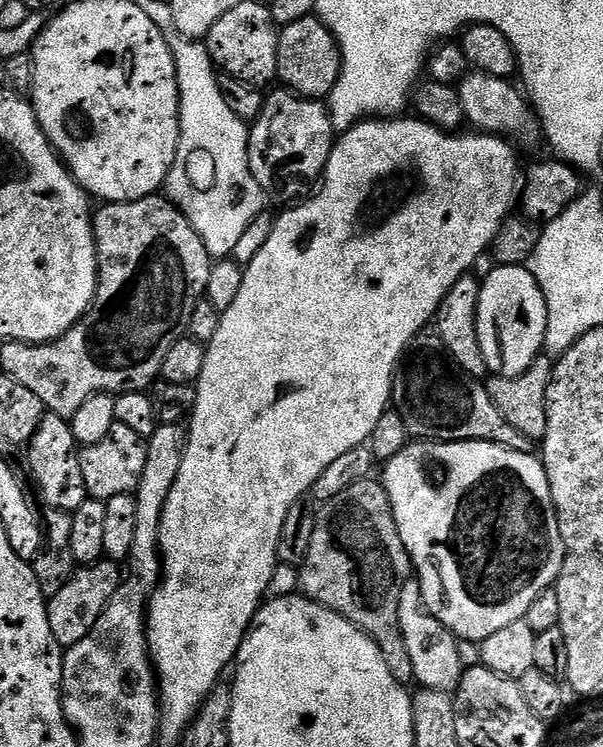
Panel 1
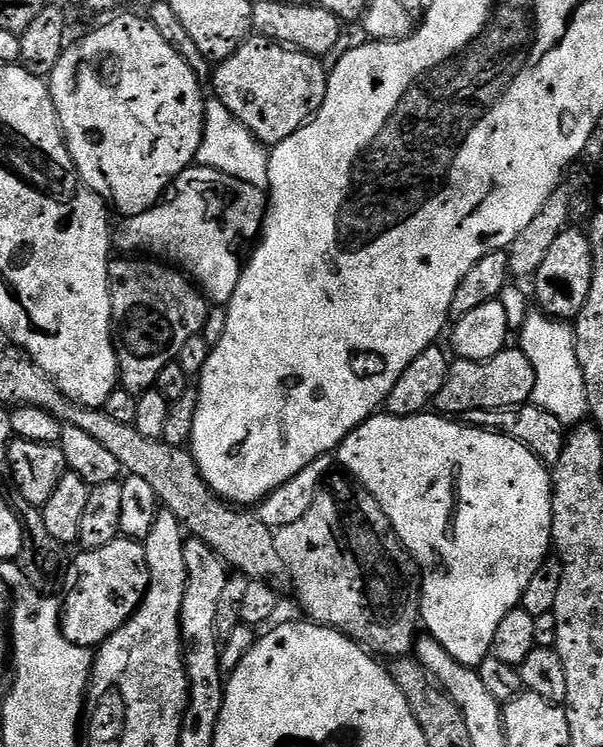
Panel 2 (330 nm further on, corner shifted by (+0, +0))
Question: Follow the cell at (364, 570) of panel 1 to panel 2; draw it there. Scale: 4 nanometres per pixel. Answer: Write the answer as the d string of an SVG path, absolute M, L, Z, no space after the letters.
M329 474L324 479L323 487L314 498L314 506L310 506L310 510L306 510L306 514L298 522L292 523L290 526L282 526L275 529L276 549L278 550L278 558L282 558L284 563L284 571L296 583L296 594L300 598L300 604L304 607L304 612L309 621L313 624L322 624L325 628L334 628L337 632L343 632L344 635L355 640L357 644L363 646L369 653L379 654L381 657L399 658L407 656L413 651L414 645L418 639L418 631L422 621L420 618L420 585L421 577L418 575L417 565L414 563L408 551L401 544L396 532L392 528L390 518L386 518L386 514L382 510L382 506L378 506L378 502L373 496L366 491L362 485L357 484L351 478L343 478L339 480L336 474Z

